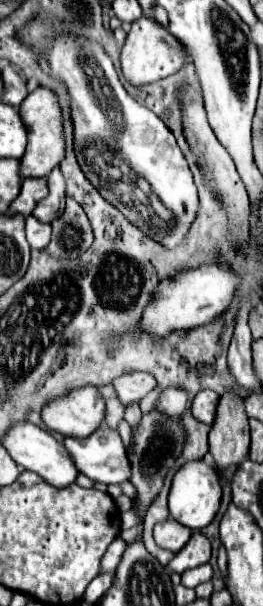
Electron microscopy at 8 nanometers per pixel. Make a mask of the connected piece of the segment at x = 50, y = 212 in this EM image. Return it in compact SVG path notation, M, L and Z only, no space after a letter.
M54 167L52 173L48 175L48 197L42 199L32 215L42 221L42 223L52 223L58 219L58 215L64 211L64 201L66 201L66 183L60 173L60 167Z

